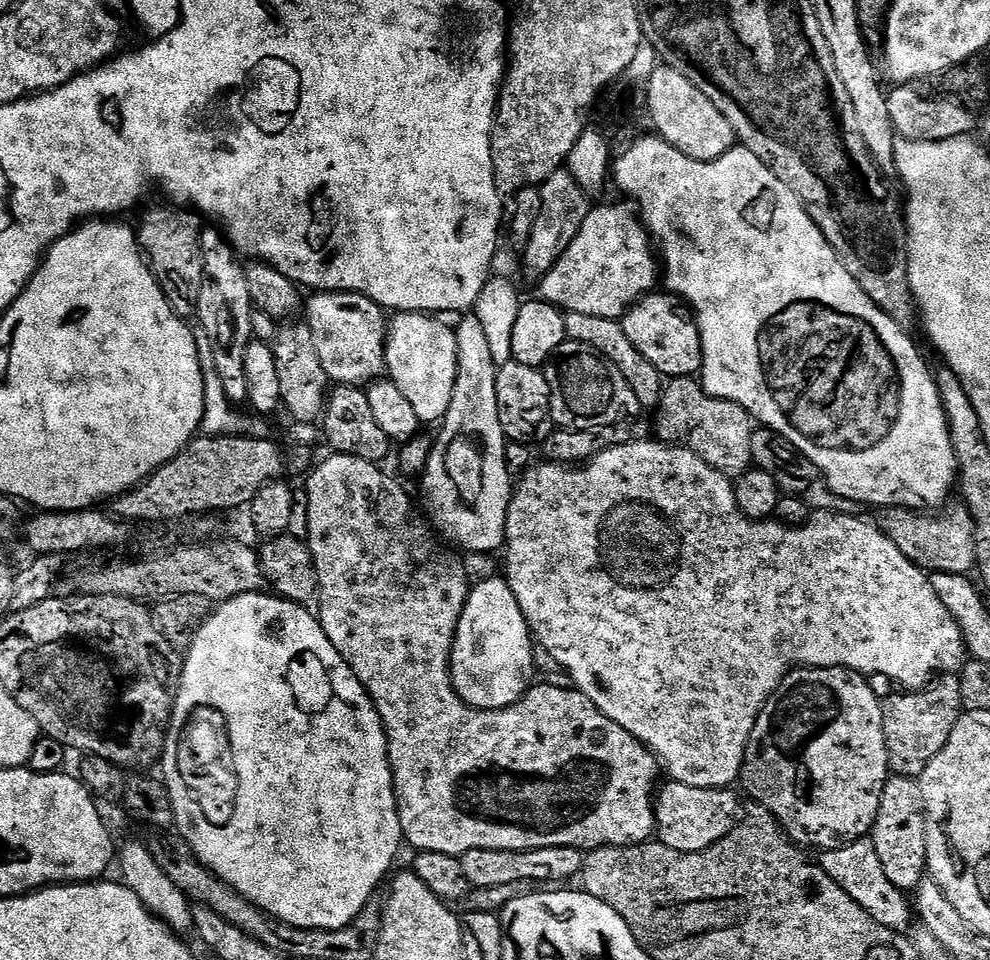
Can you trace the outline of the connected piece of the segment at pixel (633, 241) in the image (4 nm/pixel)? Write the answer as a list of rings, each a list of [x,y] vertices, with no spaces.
[[[604,204],[601,208],[593,207],[589,211],[586,222],[582,222],[582,230],[578,230],[574,242],[566,246],[566,254],[562,254],[562,258],[554,262],[549,272],[540,277],[538,296],[547,304],[555,304],[565,313],[577,312],[603,320],[620,320],[632,305],[649,295],[657,284],[658,256],[647,228],[626,209],[619,208],[616,204]]]

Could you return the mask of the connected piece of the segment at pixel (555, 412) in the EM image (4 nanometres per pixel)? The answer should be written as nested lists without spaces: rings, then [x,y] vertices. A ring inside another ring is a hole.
[[[565,339],[542,371],[550,386],[550,410],[557,429],[594,430],[598,426],[614,426],[614,422],[641,415],[638,398],[634,398],[634,390],[630,390],[630,382],[626,382],[622,370],[582,342]]]

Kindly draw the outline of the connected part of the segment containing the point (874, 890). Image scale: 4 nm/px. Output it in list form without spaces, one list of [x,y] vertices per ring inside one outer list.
[[[861,838],[833,847],[825,851],[818,863],[830,880],[849,895],[862,910],[868,912],[874,922],[888,927],[894,933],[903,933],[907,924],[914,920],[914,912],[901,889],[895,888],[886,878],[886,870],[882,870],[882,862],[878,862],[878,850],[874,850],[871,839]]]

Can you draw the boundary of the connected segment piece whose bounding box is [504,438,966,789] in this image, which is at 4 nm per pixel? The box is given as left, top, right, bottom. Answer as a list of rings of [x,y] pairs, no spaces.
[[[655,438],[630,442],[626,446],[614,446],[602,454],[598,454],[592,460],[583,461],[579,466],[573,466],[568,462],[540,462],[537,468],[530,469],[515,485],[512,500],[509,502],[504,543],[506,551],[508,550],[506,579],[514,598],[518,598],[518,606],[526,618],[535,643],[539,647],[541,644],[552,655],[552,660],[558,667],[568,671],[569,678],[573,680],[569,681],[574,685],[576,691],[581,692],[586,698],[590,698],[592,705],[598,710],[602,710],[602,714],[606,714],[606,718],[610,718],[610,722],[618,722],[618,726],[622,726],[622,730],[626,730],[634,738],[638,738],[638,742],[645,744],[649,752],[662,765],[663,771],[665,768],[672,775],[669,777],[677,784],[685,784],[695,788],[727,789],[732,786],[732,783],[737,783],[740,780],[740,768],[744,764],[744,751],[748,745],[757,714],[763,710],[765,702],[775,692],[776,687],[784,681],[785,676],[789,675],[797,666],[801,668],[849,668],[850,671],[861,673],[865,677],[882,674],[886,678],[890,678],[893,685],[899,686],[901,689],[917,690],[924,688],[937,674],[955,673],[966,660],[966,649],[960,627],[954,622],[950,610],[946,610],[946,606],[942,606],[938,594],[934,594],[934,586],[929,573],[915,565],[914,562],[908,561],[906,556],[898,550],[898,547],[894,546],[894,542],[880,532],[874,523],[868,520],[867,522],[859,520],[856,516],[843,516],[840,512],[820,512],[817,516],[815,513],[809,515],[803,524],[795,526],[782,524],[775,518],[752,520],[749,516],[742,514],[736,501],[736,489],[729,477],[714,470],[714,466],[710,466],[705,460],[698,458],[698,454],[694,454],[689,448],[675,444],[661,444]]]

